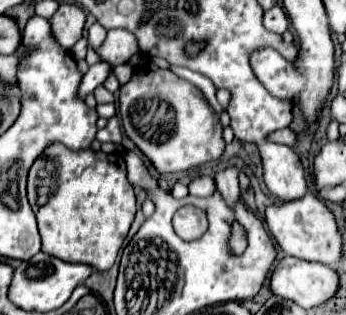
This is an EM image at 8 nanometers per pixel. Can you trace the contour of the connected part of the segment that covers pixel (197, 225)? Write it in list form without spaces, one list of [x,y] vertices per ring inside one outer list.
[[[187,212],[181,216],[181,222],[175,222],[173,226],[177,230],[177,236],[183,240],[195,240],[207,230],[207,216],[205,212]]]

